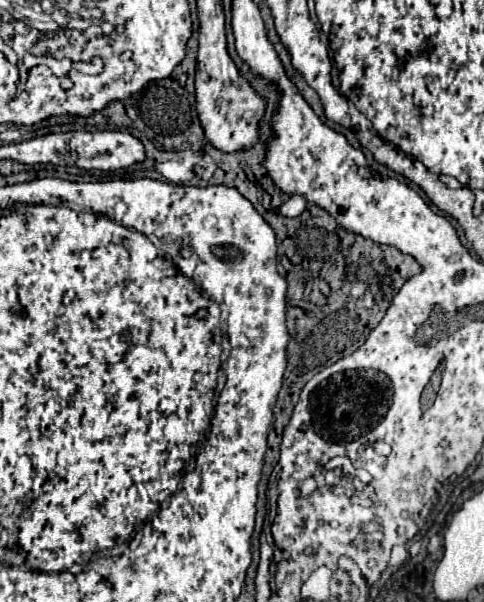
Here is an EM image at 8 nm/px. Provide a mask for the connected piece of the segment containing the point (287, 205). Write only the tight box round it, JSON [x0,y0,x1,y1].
[278,195,308,217]

